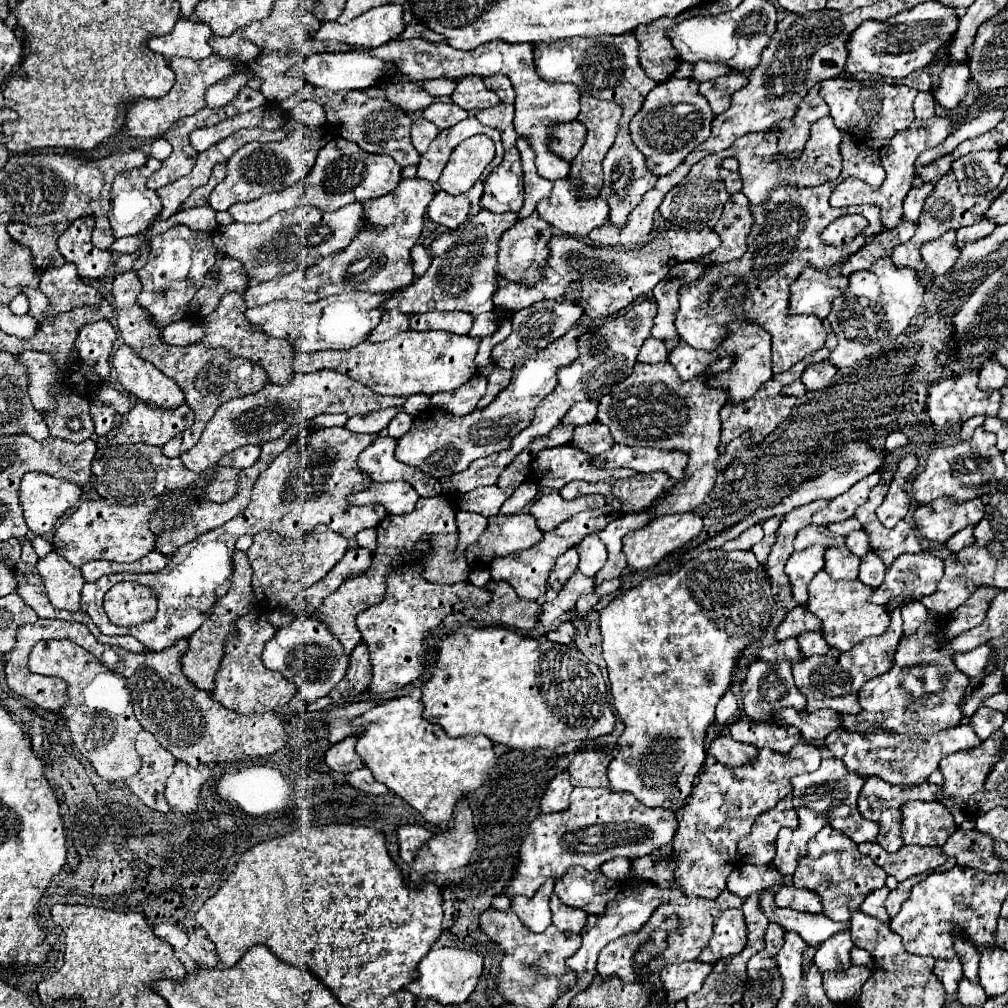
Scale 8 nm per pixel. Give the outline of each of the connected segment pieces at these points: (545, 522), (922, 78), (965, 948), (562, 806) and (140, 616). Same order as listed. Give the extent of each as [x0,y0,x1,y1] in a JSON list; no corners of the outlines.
[[531,492,605,532],[903,70,929,90],[955,940,979,984],[541,772,573,814],[103,582,157,626]]

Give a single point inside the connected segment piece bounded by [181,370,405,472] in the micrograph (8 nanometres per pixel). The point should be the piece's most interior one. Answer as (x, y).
(256, 418)

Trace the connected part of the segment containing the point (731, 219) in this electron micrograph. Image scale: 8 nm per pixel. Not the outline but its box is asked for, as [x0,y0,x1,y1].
[699,194,751,264]

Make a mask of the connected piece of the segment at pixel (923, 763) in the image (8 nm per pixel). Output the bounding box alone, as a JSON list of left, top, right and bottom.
[825,726,981,788]

